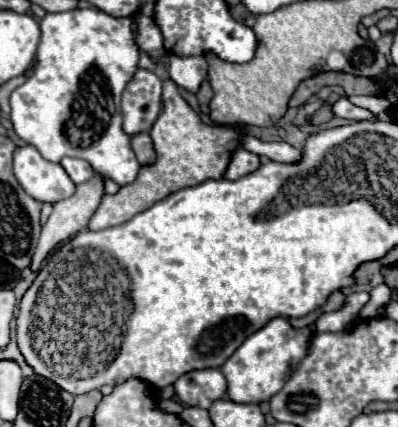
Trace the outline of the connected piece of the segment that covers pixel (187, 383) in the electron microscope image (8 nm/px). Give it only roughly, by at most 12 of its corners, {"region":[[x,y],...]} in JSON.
{"region":[[220,369],[184,373],[174,383],[180,403],[208,409],[226,393]]}

